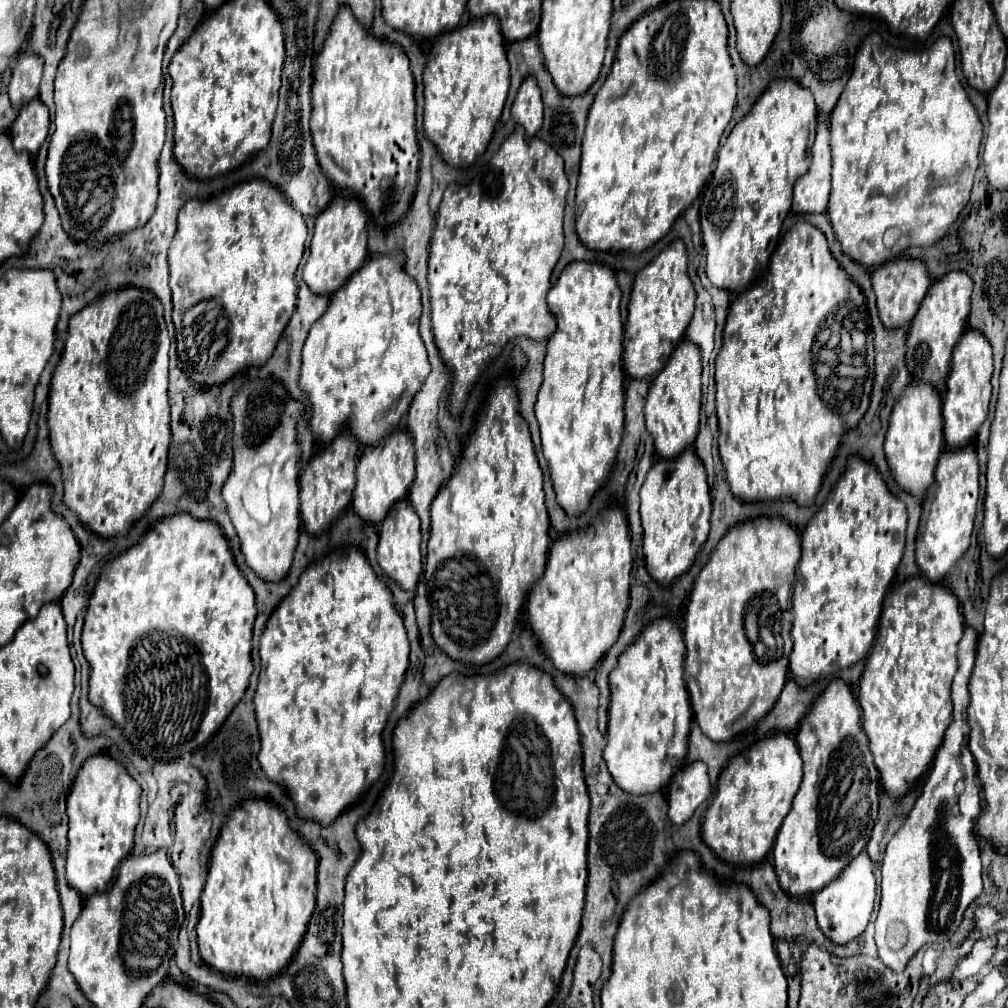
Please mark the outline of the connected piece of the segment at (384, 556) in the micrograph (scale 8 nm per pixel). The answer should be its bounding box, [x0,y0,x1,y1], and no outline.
[377,500,421,590]

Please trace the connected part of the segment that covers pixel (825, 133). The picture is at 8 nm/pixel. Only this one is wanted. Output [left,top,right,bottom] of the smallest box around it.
[793,120,831,212]

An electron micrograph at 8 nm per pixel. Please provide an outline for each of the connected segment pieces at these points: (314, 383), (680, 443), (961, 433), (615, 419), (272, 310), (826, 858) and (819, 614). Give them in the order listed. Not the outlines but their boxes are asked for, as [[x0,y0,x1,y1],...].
[[301,250,429,446],[645,338,701,458],[943,330,993,448],[535,262,623,516],[169,178,307,386],[773,680,879,896],[789,456,907,684]]

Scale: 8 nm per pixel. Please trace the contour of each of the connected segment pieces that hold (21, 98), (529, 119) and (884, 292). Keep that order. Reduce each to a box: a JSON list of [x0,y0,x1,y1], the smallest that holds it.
[[9,52,43,110],[511,76,543,136],[873,258,931,328]]

